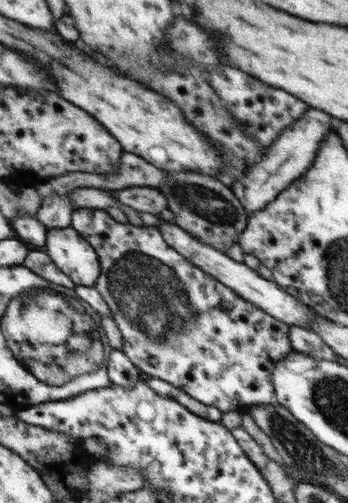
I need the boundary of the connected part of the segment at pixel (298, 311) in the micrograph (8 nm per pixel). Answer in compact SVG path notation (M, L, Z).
M158 218L158 221L159 225L156 228L160 229L162 238L175 251L178 251L180 255L184 255L188 261L194 263L194 266L197 266L200 270L206 272L206 274L213 276L218 282L230 287L230 290L237 292L243 299L250 301L254 306L260 307L266 314L270 314L272 318L284 322L288 326L298 326L298 328L304 329L308 329L310 320L316 318L317 314L310 307L282 291L282 289L278 288L277 283L265 279L260 275L260 272L251 270L243 262L236 262L230 259L224 253L214 249L212 245L206 245L206 243L200 242L196 237L186 232L177 224L170 224L170 222L162 220L162 218Z

